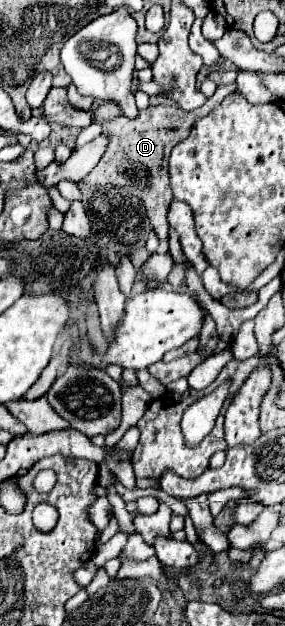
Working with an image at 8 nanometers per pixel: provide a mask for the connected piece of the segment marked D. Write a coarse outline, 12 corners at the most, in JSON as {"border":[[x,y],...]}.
{"border":[[234,92],[196,110],[114,102],[92,110],[110,142],[88,186],[132,188],[168,240],[166,164],[196,120]]}

